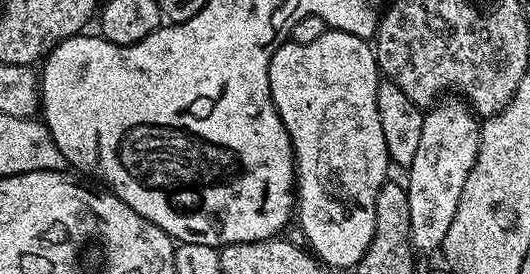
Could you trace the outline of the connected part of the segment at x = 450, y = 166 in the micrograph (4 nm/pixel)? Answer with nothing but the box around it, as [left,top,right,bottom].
[404,97,479,254]

